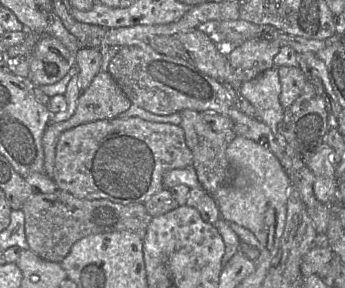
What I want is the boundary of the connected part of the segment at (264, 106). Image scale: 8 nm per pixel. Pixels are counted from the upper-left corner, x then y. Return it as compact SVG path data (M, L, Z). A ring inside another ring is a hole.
M275 67L238 86L238 94L254 107L256 117L273 132L277 132L278 124L284 118L285 109L280 104L280 91L281 85Z

